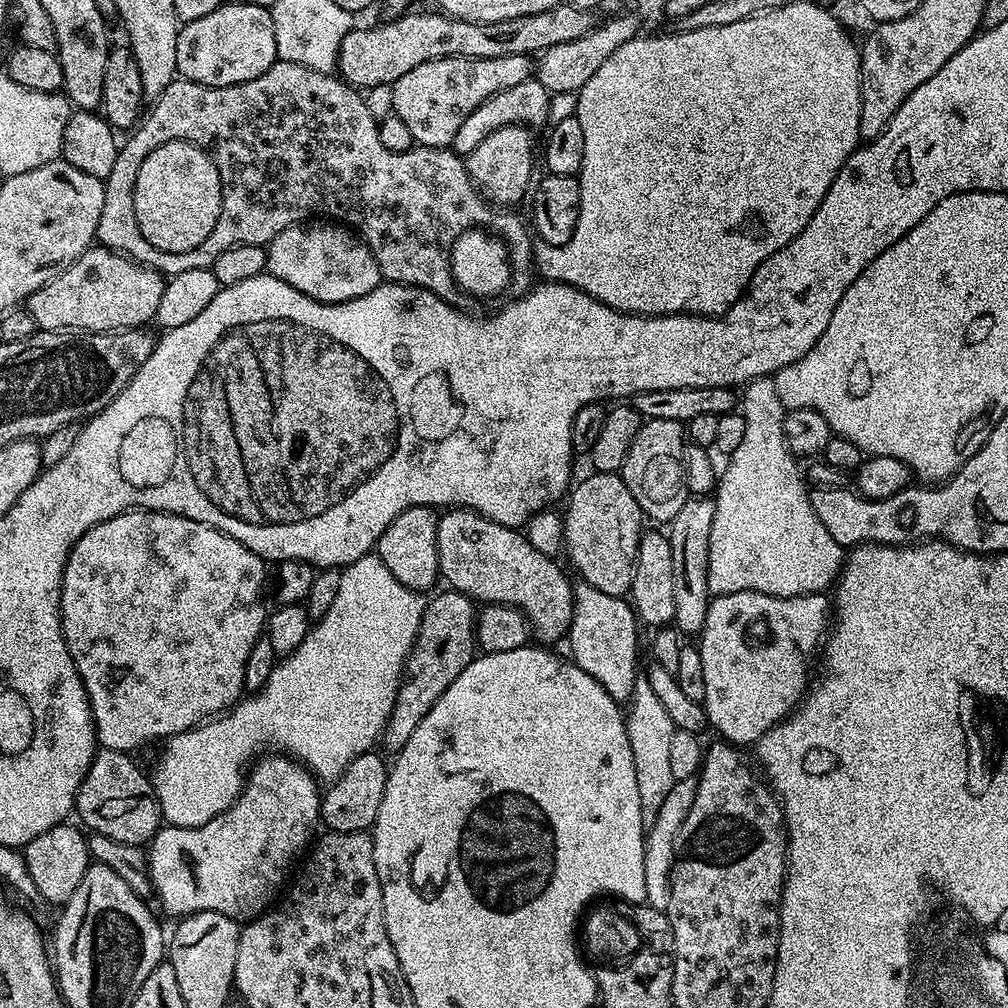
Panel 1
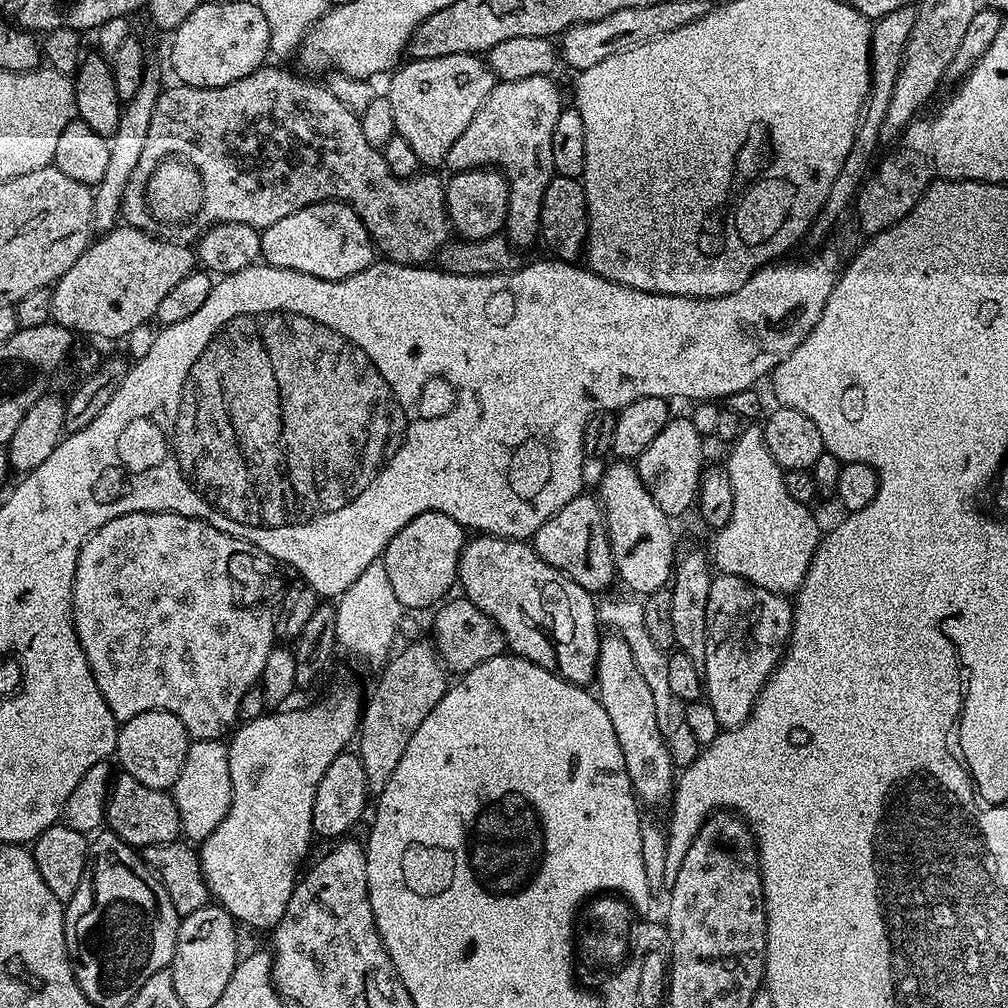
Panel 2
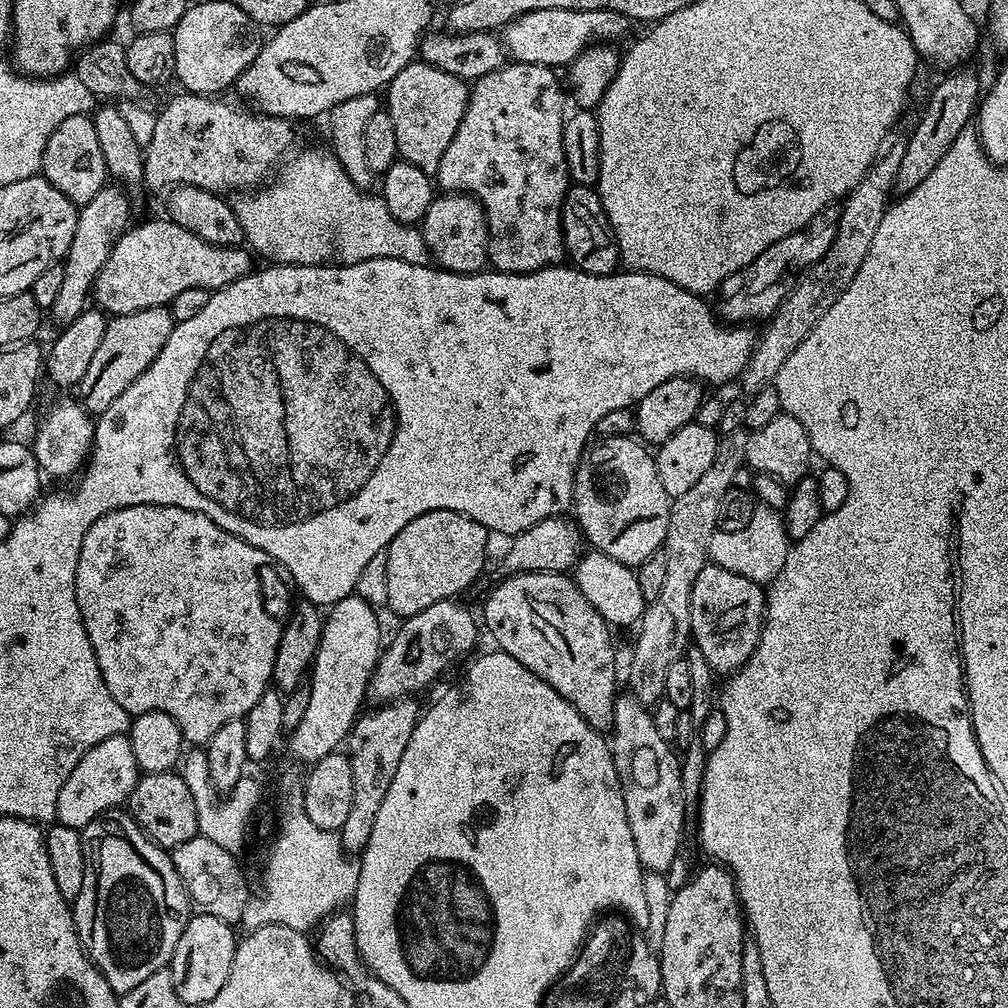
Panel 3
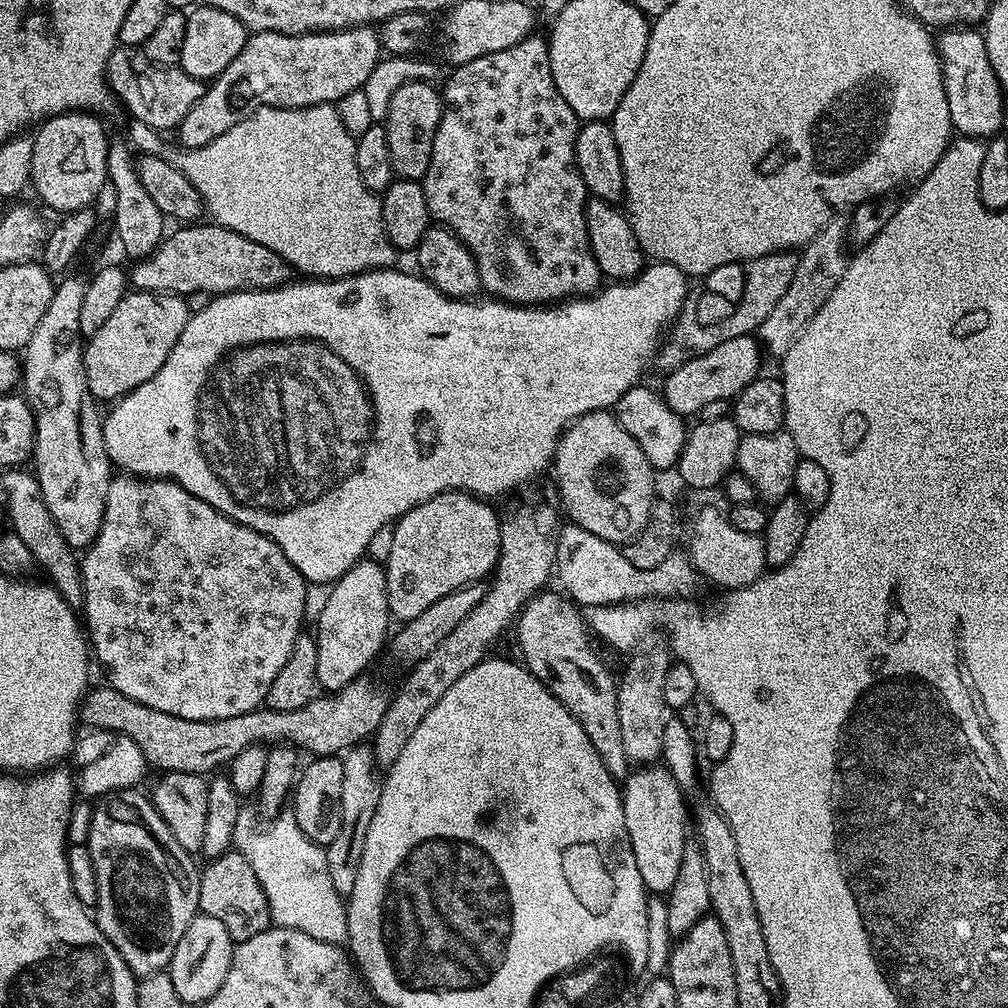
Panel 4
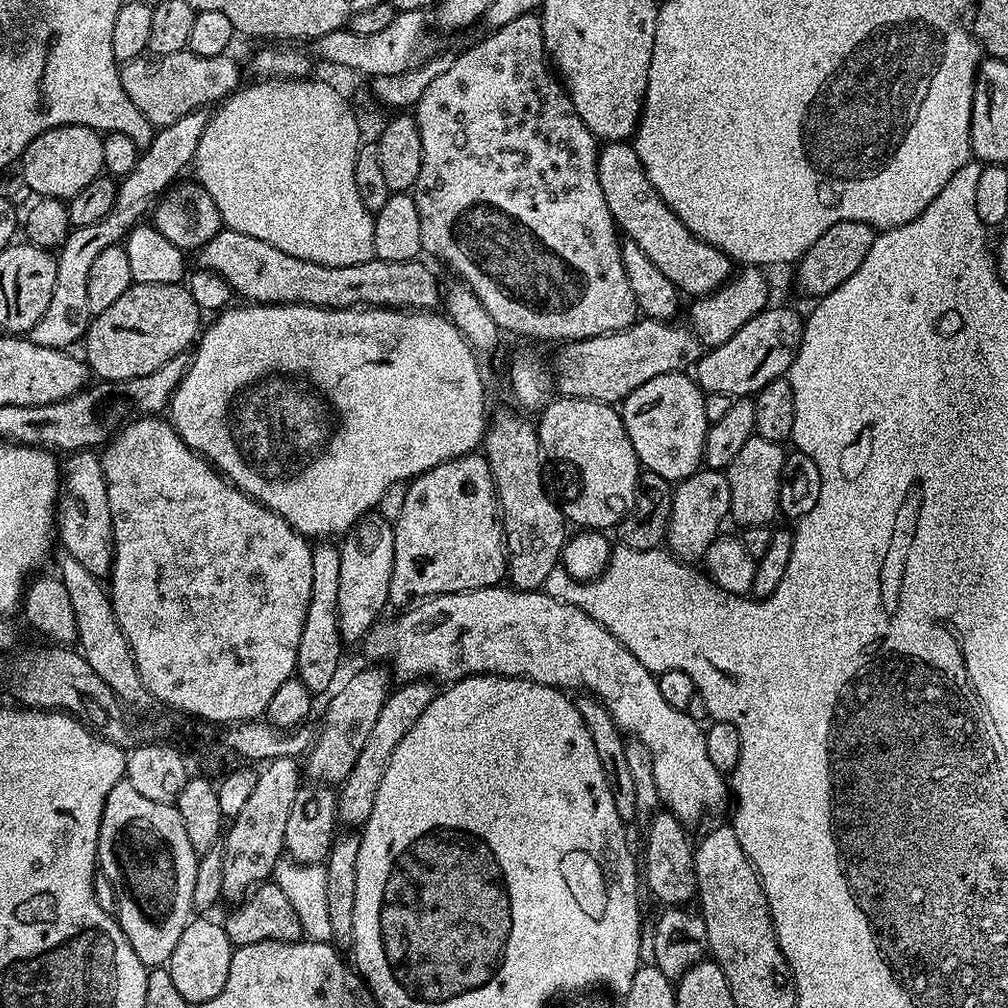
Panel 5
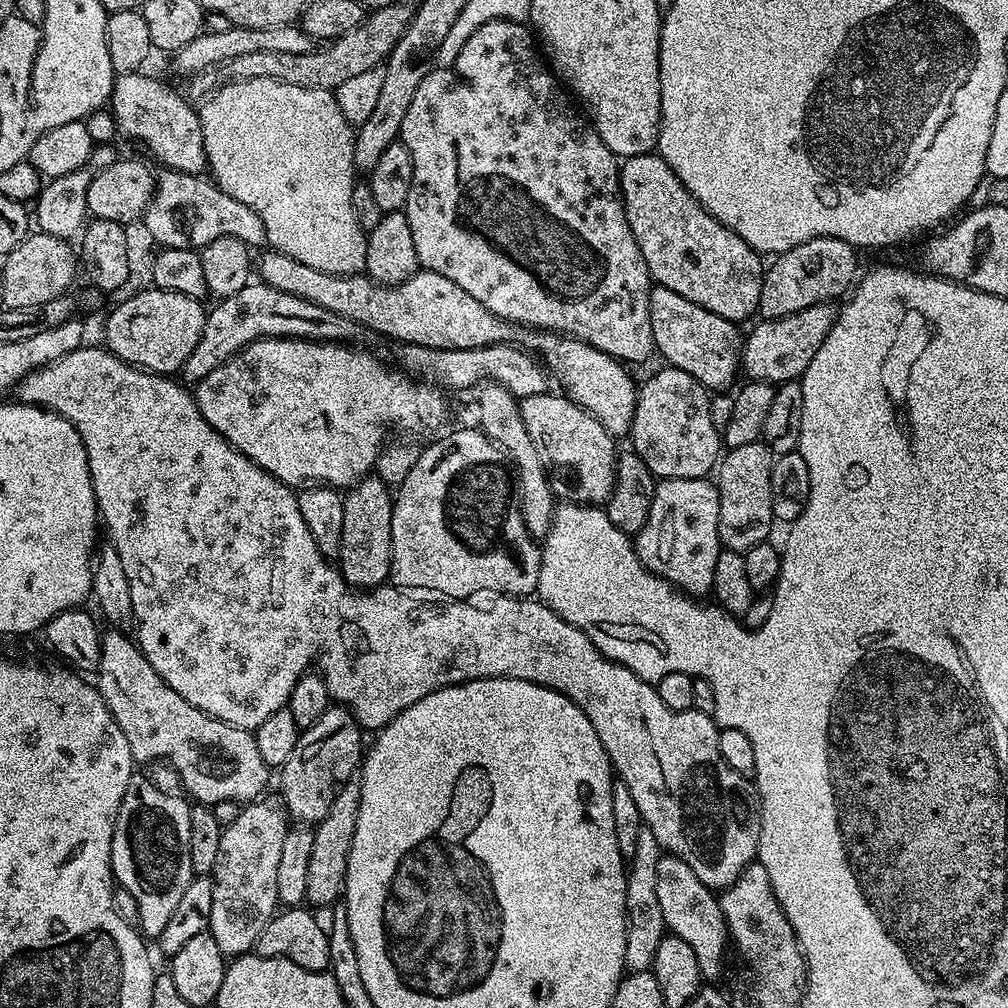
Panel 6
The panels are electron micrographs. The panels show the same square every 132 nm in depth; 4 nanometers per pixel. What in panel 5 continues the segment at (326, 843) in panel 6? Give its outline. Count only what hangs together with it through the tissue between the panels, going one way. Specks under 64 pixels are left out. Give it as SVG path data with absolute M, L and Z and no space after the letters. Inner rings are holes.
M409 680L393 687L384 700L382 711L378 713L378 719L374 721L374 727L370 735L366 737L366 746L358 754L354 761L354 770L346 774L346 778L338 786L336 792L336 818L341 825L343 823L348 830L363 829L364 823L370 818L370 810L374 810L374 798L378 798L378 786L382 782L382 774L386 774L386 766L390 766L390 754L398 750L398 742L406 738L406 730L422 718L422 710L430 706L434 695L434 688L429 681Z

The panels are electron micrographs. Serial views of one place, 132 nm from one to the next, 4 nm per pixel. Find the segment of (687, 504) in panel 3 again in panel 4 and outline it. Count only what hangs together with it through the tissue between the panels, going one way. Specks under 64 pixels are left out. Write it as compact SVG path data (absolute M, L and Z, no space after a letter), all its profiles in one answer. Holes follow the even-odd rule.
M652 644L649 648L637 647L627 657L629 660L624 673L618 676L618 727L622 730L622 747L626 749L626 758L632 766L652 766L662 757L662 730L666 730L670 715L665 697L670 652L661 644Z

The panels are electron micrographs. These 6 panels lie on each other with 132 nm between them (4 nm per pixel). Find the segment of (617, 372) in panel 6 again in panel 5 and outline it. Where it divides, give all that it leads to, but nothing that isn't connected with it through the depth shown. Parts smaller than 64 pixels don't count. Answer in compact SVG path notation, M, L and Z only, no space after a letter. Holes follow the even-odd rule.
M224 228L220 232L214 234L214 238L210 238L203 248L199 249L199 263L203 267L211 269L212 272L219 273L220 276L226 278L226 282L231 286L233 293L237 297L245 296L245 301L254 304L305 304L306 306L318 306L319 308L358 308L361 306L375 306L377 308L399 308L401 310L432 310L441 303L442 292L436 288L436 276L427 268L426 265L420 264L419 259L407 260L406 262L386 262L385 260L377 260L375 258L366 262L358 262L358 266L322 266L318 262L310 262L306 258L294 258L294 254L285 254L282 250L278 250L278 246L270 246L270 242L262 242L262 238L250 238L241 232L235 232L233 228Z

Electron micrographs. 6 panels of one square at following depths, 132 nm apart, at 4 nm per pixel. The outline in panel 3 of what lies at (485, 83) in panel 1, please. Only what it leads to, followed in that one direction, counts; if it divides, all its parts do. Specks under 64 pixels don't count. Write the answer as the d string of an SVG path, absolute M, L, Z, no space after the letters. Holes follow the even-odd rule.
M413 62L398 70L398 74L394 74L386 89L386 111L390 114L390 122L394 122L394 138L398 138L399 159L410 162L410 166L418 166L422 174L435 177L438 166L442 166L442 154L446 154L446 146L450 146L450 138L454 138L458 122L462 122L462 114L466 114L469 91L469 85L465 81L454 78L454 74L446 74L446 70L438 70L438 66Z

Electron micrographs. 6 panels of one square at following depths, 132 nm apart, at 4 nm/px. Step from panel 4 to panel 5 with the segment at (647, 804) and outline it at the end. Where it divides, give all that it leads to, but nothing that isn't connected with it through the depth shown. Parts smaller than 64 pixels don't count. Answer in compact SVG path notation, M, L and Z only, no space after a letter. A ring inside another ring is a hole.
M660 810L653 815L646 825L644 836L644 860L642 856L642 880L648 888L661 900L664 906L684 906L696 894L696 875L694 874L693 841L688 841L685 825L674 819L672 813Z

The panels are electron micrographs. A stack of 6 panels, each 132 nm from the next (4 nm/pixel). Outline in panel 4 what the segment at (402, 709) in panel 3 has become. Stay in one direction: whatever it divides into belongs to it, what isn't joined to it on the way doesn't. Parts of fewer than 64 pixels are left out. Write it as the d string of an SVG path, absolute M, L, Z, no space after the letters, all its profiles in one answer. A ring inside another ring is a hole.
M367 743L357 744L343 753L342 759L342 806L340 807L340 825L334 842L325 848L326 867L330 870L330 882L334 890L342 897L349 897L354 890L354 882L358 879L358 866L362 866L362 850L366 846L366 834L370 831L370 822L374 819L374 810L378 810L378 798L382 787L382 772L376 763L376 755Z

